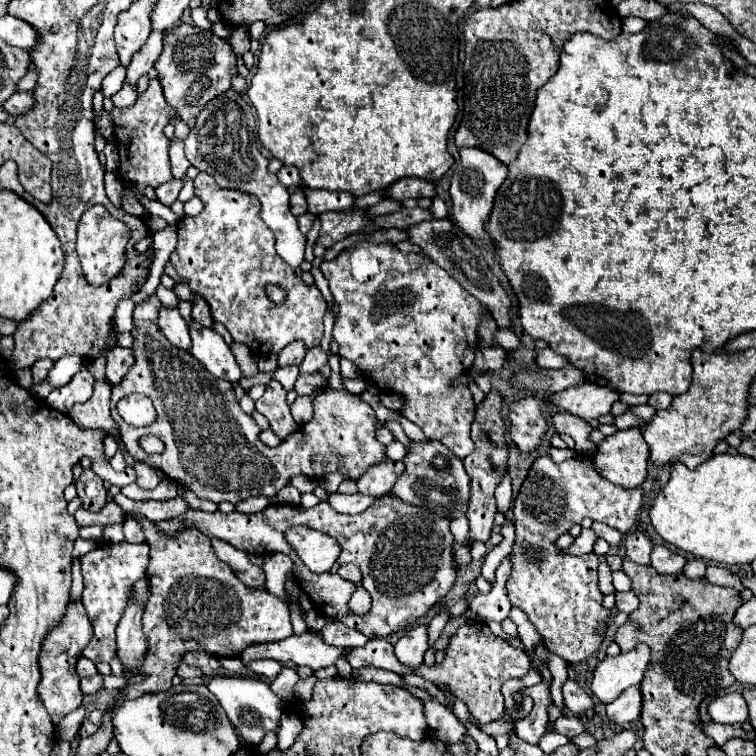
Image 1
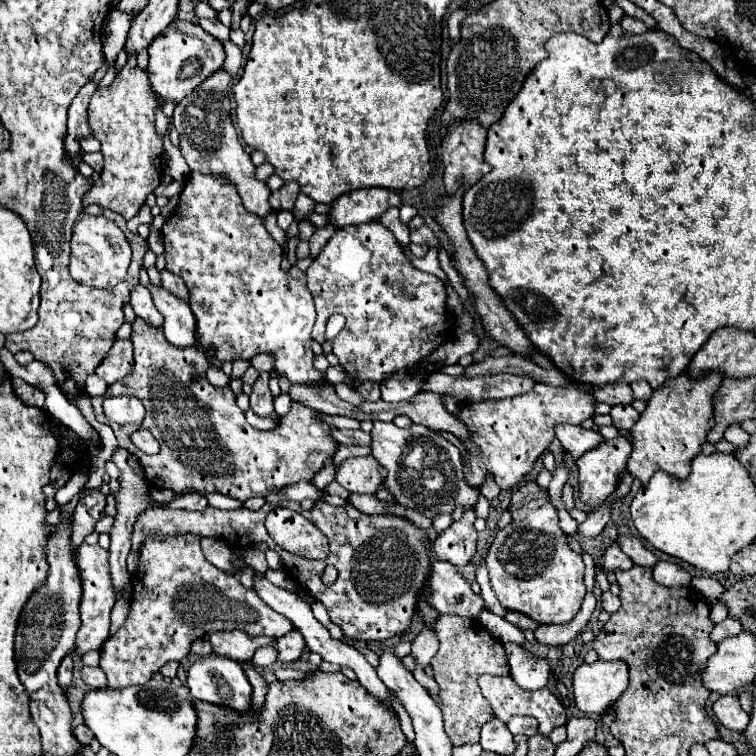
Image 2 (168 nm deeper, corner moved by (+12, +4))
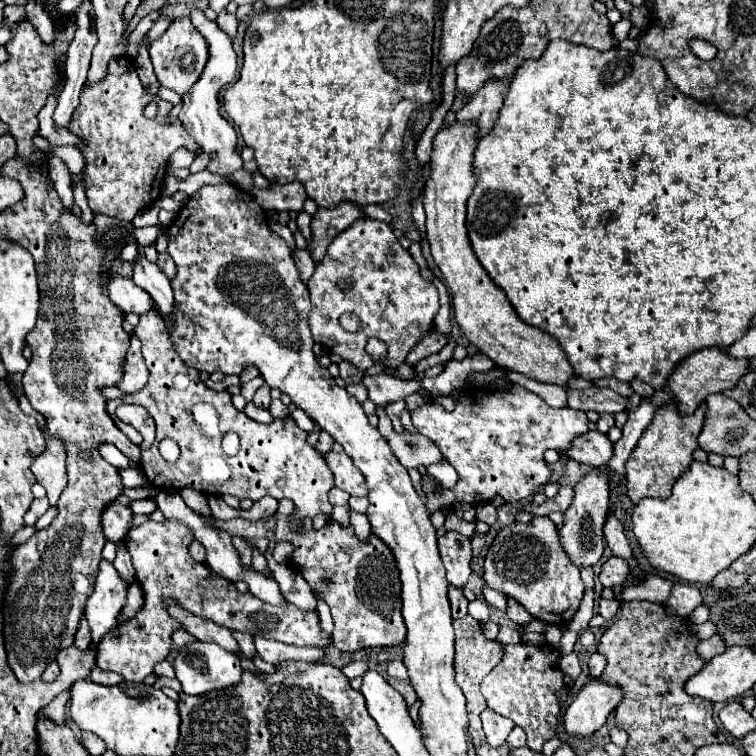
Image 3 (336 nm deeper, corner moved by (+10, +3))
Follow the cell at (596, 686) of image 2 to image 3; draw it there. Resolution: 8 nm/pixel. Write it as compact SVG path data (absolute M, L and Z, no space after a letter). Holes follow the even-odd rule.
M588 678L574 702L564 714L564 728L576 736L590 736L606 724L608 714L622 702L622 688L604 682L602 678Z

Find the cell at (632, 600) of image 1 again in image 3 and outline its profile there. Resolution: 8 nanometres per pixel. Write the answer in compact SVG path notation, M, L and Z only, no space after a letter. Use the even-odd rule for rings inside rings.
M602 598L602 600L600 600L600 606L598 606L600 614L602 614L606 620L614 620L618 608L620 608L620 604L618 604L616 600L606 600L606 598Z

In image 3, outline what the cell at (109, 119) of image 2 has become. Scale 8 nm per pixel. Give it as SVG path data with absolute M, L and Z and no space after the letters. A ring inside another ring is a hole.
M126 58L110 60L106 80L96 86L82 88L80 104L68 128L86 142L80 152L86 158L84 184L88 204L94 214L106 214L132 222L142 208L160 198L170 154L180 146L198 152L198 146L194 146L194 140L190 134L186 134L178 120L164 126L164 116L170 112L170 108L170 102L146 92L136 74L134 62ZM150 102L158 104L158 114L152 120L144 116L144 108Z

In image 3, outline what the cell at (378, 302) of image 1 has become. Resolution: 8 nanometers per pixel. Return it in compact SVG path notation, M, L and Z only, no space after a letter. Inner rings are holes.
M362 218L338 234L326 250L326 256L316 266L308 280L312 298L312 312L308 324L314 342L324 344L328 352L366 372L374 360L364 350L368 336L380 338L388 346L386 366L404 364L408 352L434 330L434 316L438 314L438 290L432 282L420 276L418 264L404 250L386 222ZM352 312L360 318L362 328L348 332L340 326L340 316Z

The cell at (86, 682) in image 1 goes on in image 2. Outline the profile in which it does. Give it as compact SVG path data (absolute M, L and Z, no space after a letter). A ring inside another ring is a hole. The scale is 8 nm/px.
M82 667L82 679L94 689L108 685L108 679L100 667Z

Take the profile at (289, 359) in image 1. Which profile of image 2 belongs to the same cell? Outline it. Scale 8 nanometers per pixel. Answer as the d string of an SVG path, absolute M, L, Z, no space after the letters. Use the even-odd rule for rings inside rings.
M264 353L264 355L256 355L256 357L250 361L250 365L252 365L258 373L262 373L262 371L272 373L272 371L274 371L274 359L272 359L268 353Z

